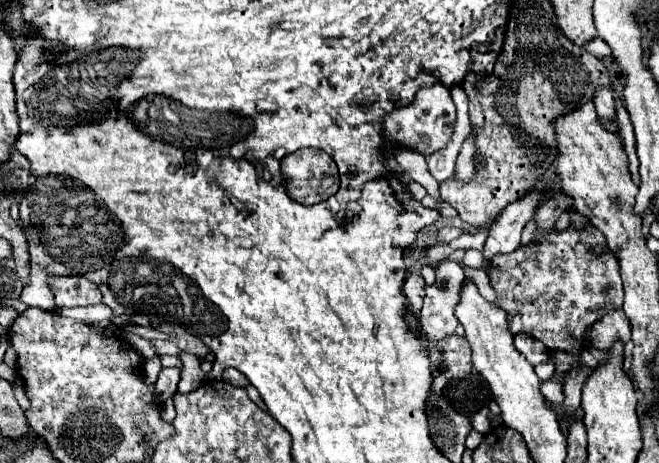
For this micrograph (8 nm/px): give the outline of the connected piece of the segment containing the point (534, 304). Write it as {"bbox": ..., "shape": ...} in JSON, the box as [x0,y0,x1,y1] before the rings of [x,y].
{"bbox":[487,226,623,354],"shape":[[[587,226],[583,230],[567,228],[563,232],[551,230],[545,238],[541,238],[537,246],[527,244],[523,248],[517,248],[515,252],[499,254],[497,258],[491,258],[487,276],[497,294],[495,306],[507,312],[511,334],[529,334],[534,339],[541,340],[549,350],[579,354],[585,348],[585,330],[607,312],[621,308],[623,288],[617,258],[607,252],[605,236],[593,226]]]}

